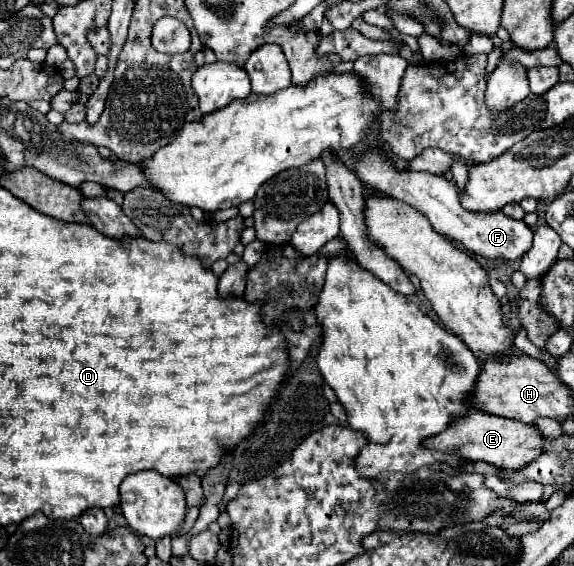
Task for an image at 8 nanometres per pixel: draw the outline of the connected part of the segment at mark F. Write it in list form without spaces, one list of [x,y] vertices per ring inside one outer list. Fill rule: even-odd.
[[[367,150],[363,156],[359,156],[357,174],[367,186],[413,206],[431,222],[435,232],[439,232],[451,242],[453,240],[459,242],[465,250],[477,256],[485,256],[489,260],[515,262],[521,260],[533,246],[533,230],[523,220],[509,218],[503,212],[485,214],[485,212],[463,210],[463,206],[459,204],[459,188],[455,186],[455,182],[449,182],[443,176],[397,170],[383,150]]]

